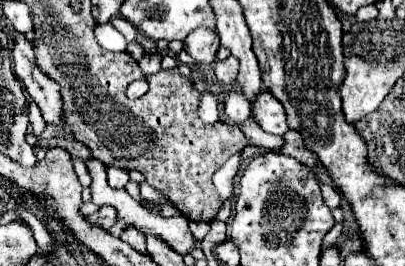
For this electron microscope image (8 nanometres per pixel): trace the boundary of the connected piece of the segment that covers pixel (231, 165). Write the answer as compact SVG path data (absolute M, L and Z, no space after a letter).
M233 154L213 175L212 181L219 197L225 203L232 195L234 189L234 178L240 168L240 154Z

